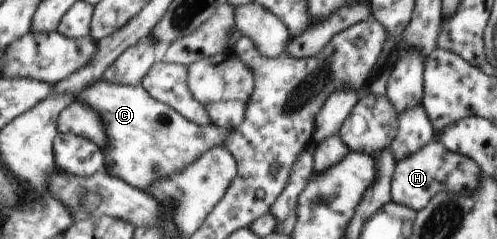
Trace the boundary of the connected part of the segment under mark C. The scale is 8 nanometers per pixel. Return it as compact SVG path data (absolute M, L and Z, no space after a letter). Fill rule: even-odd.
M104 77L96 81L96 85L88 85L78 93L76 103L88 105L88 109L98 113L104 123L104 133L110 141L106 143L108 147L104 145L105 169L110 169L112 175L136 189L152 189L152 183L160 177L170 177L208 149L224 146L229 133L213 124L200 127L188 121L172 107L150 97L142 85L120 85L106 81Z

